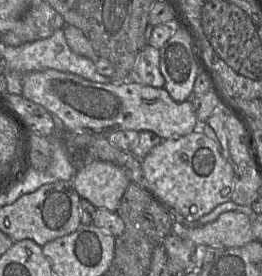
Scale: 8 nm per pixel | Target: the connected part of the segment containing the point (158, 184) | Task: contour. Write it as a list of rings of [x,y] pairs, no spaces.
[[[199,129],[185,136],[163,140],[141,160],[141,166],[146,181],[145,189],[167,209],[176,210],[187,221],[198,221],[216,206],[231,200],[235,166],[221,155],[216,143]]]

